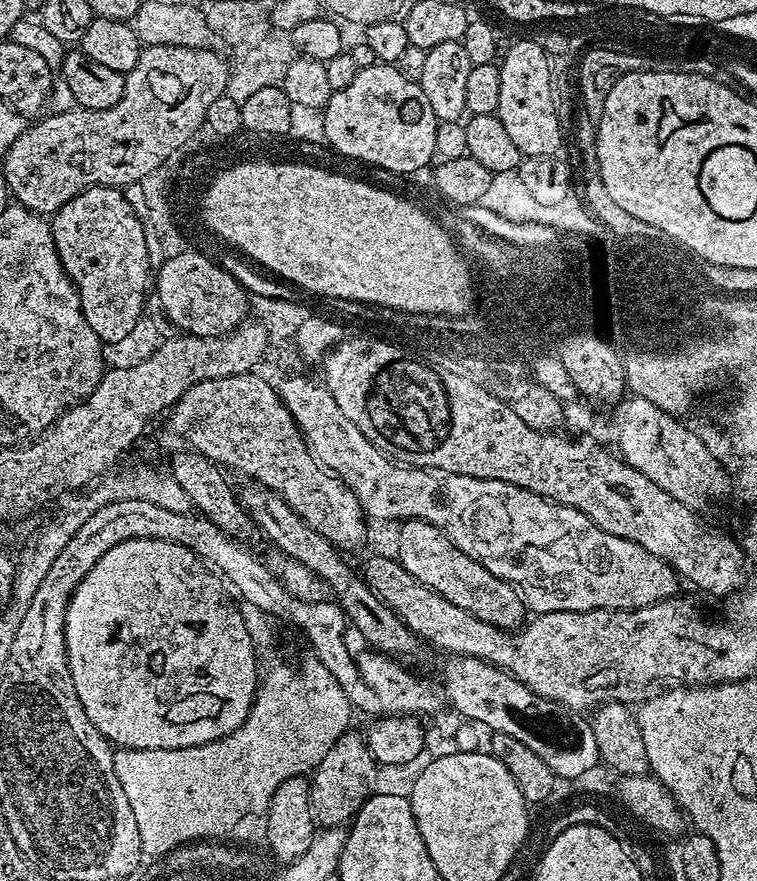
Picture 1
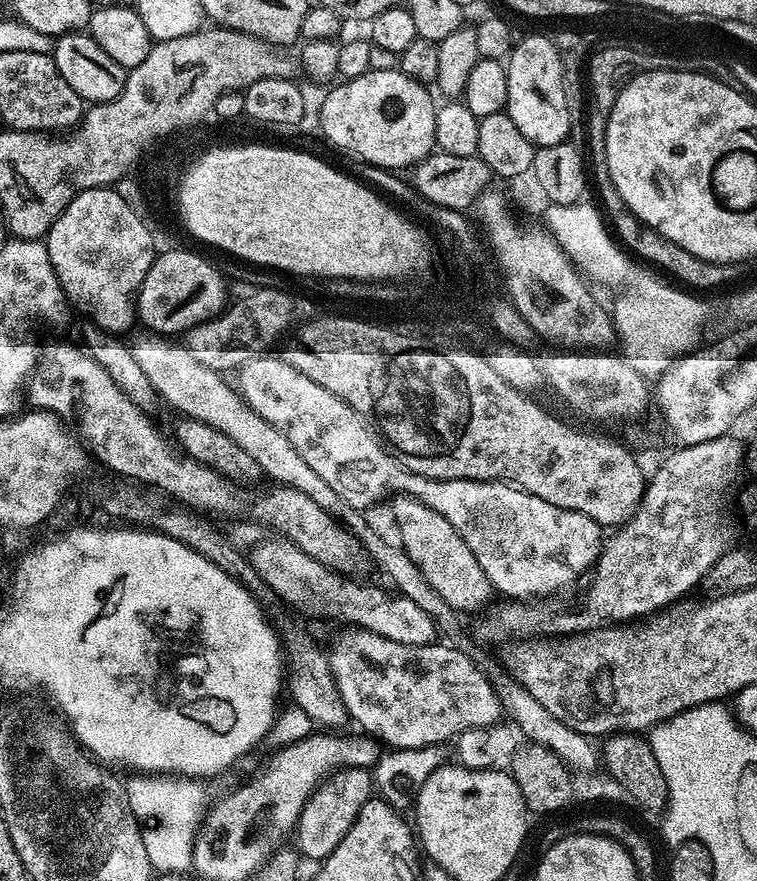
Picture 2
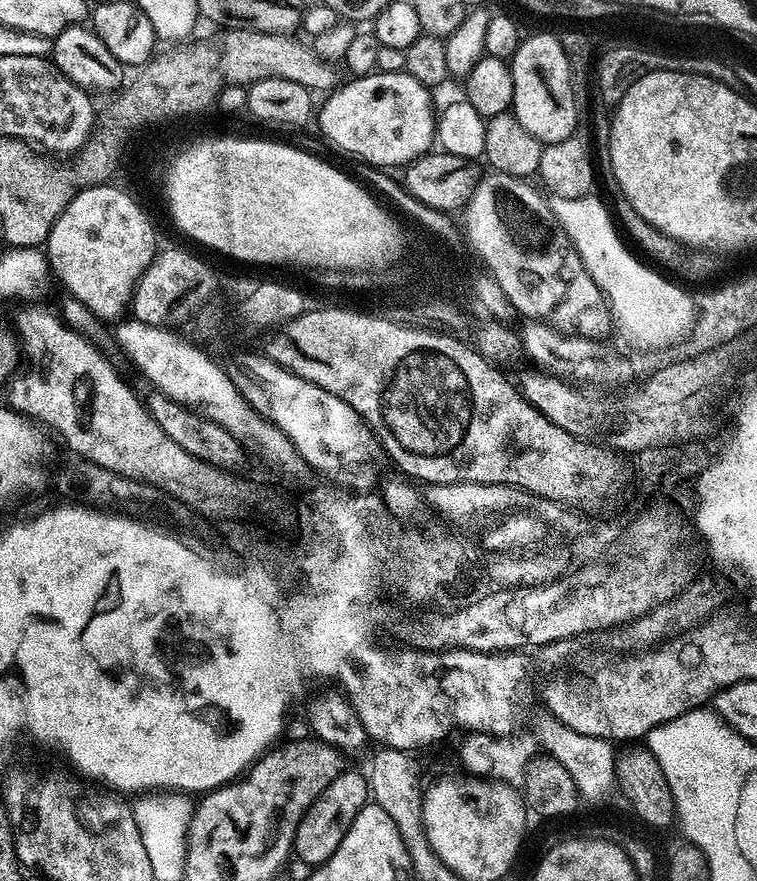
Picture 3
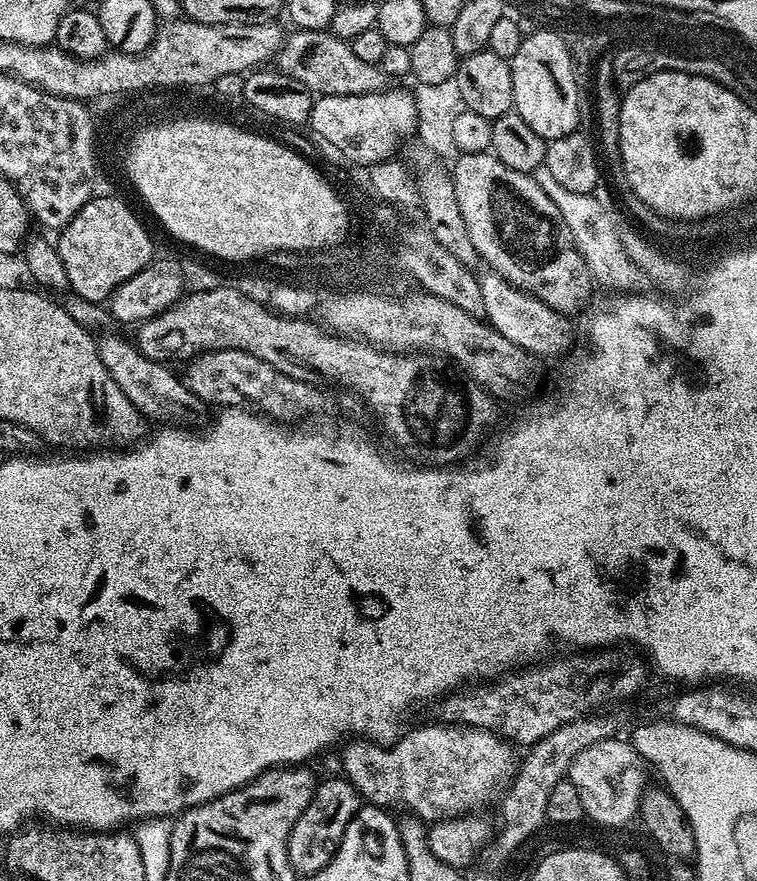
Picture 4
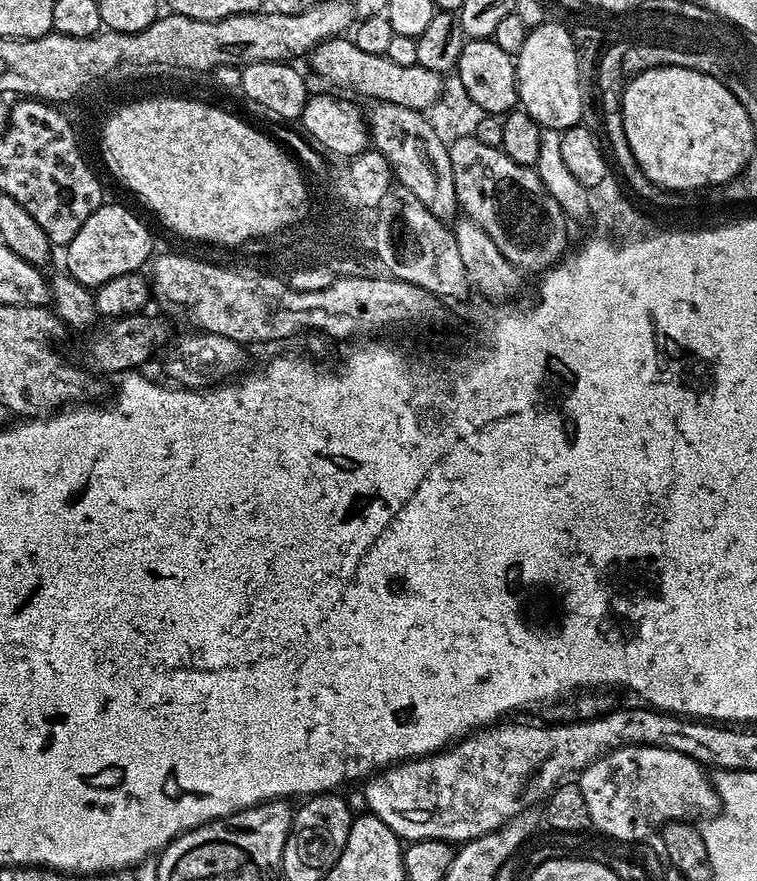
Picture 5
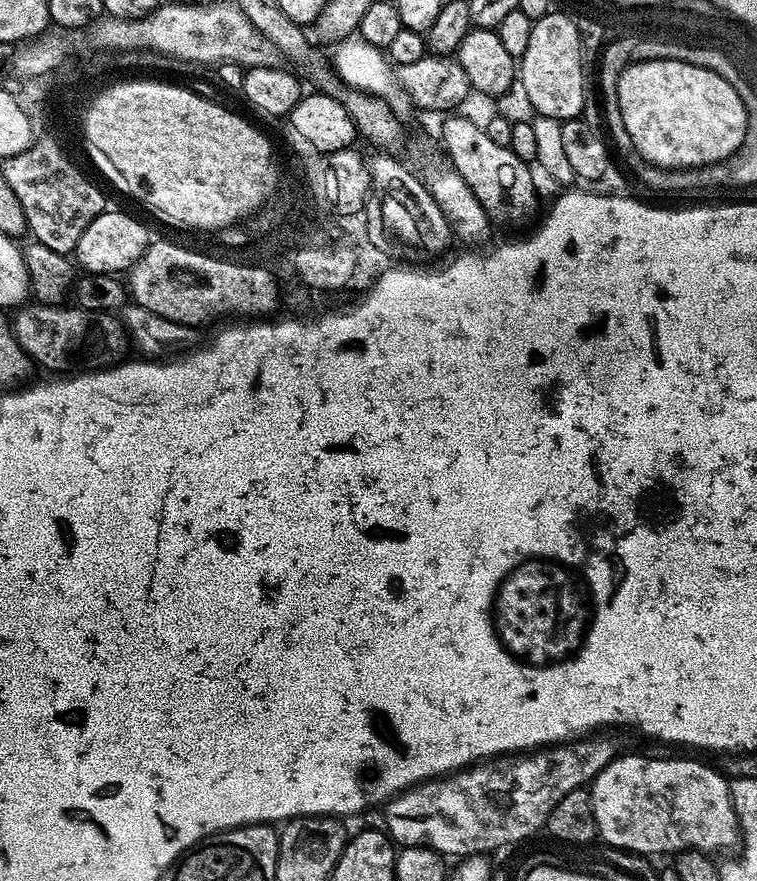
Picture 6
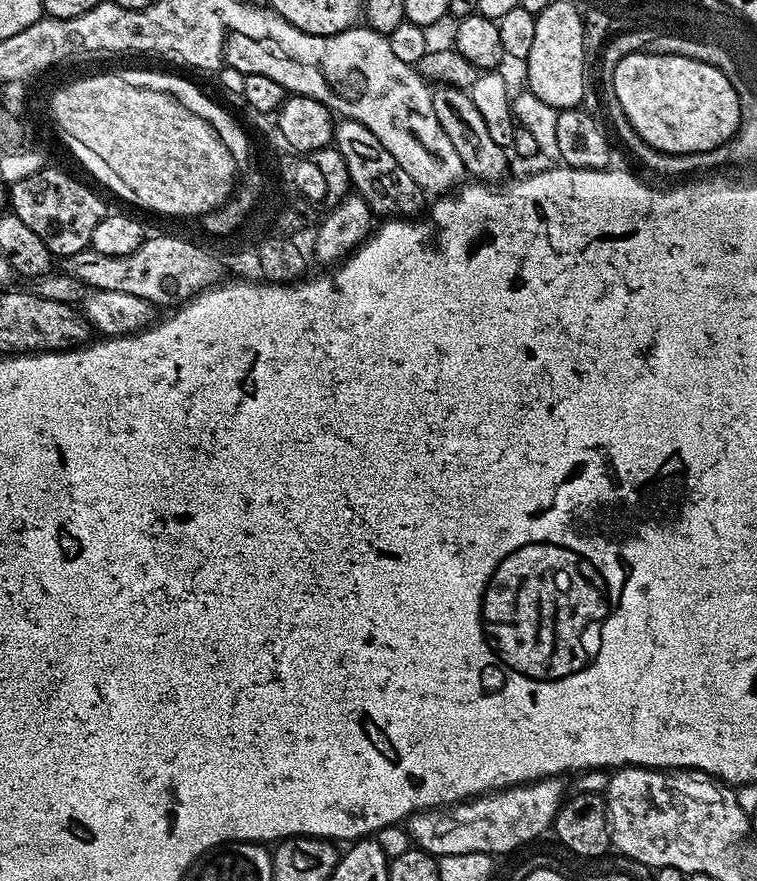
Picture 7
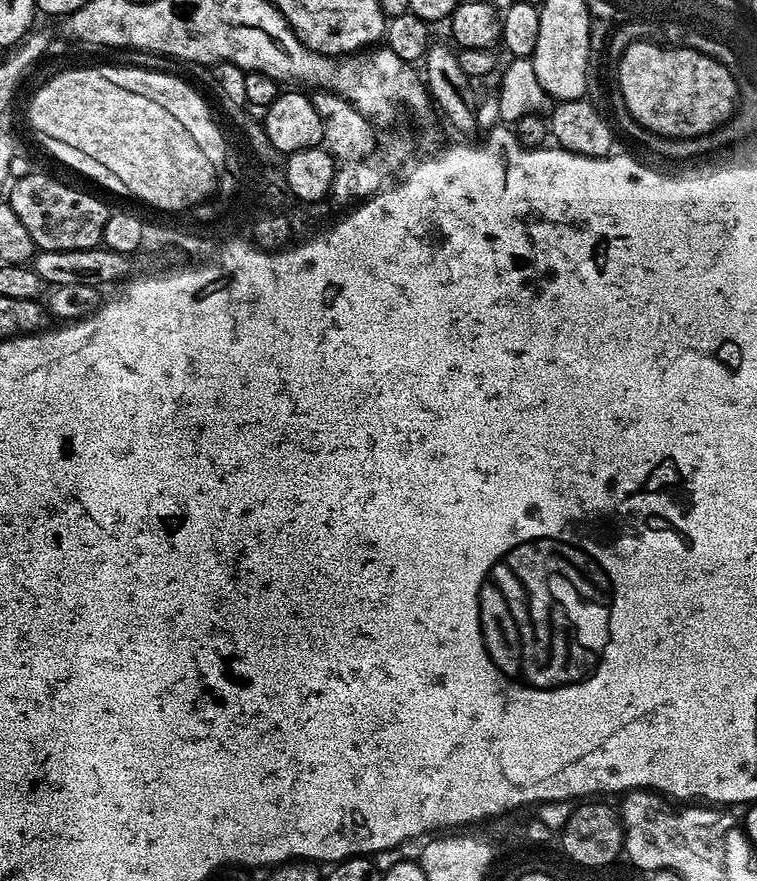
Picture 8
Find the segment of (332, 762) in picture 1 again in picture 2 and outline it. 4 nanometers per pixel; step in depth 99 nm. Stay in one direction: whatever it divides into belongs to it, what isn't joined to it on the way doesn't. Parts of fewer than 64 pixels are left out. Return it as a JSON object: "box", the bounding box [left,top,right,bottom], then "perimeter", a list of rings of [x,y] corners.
{"box":[294,768,374,862],"perimeter":[[[342,768],[336,771],[333,771],[332,775],[328,777],[327,780],[321,783],[320,787],[313,792],[312,797],[306,801],[304,804],[303,810],[300,812],[300,821],[296,823],[294,829],[294,836],[297,836],[297,840],[294,841],[295,845],[298,847],[298,851],[301,857],[307,858],[308,856],[312,860],[316,860],[315,862],[322,862],[329,854],[334,850],[334,846],[338,846],[338,842],[342,842],[342,838],[346,838],[346,830],[350,830],[350,826],[354,826],[354,818],[358,818],[358,810],[362,810],[362,806],[366,806],[366,802],[368,800],[373,799],[374,796],[374,781],[373,781],[373,773],[369,771],[367,768]]]}

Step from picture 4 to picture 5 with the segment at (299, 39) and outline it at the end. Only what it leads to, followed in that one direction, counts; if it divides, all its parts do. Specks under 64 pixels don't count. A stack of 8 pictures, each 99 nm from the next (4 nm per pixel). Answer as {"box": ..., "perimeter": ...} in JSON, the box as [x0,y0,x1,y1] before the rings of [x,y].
{"box":[310,38,445,112],"perimeter":[[[350,38],[324,40],[310,53],[312,68],[324,80],[333,84],[333,89],[349,88],[357,97],[369,96],[369,101],[390,102],[394,106],[406,106],[415,112],[424,112],[433,107],[444,95],[445,77],[438,72],[426,70],[420,64],[398,66],[390,62],[388,55],[366,54]]]}

